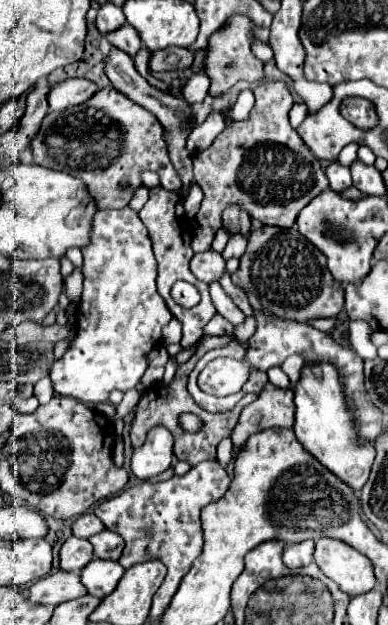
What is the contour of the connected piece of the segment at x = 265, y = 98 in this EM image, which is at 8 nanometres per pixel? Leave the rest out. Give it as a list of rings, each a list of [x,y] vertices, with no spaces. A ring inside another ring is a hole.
[[[264,81],[254,89],[254,95],[256,107],[250,119],[230,125],[204,153],[194,155],[194,179],[204,191],[204,201],[196,215],[200,229],[192,235],[194,253],[210,249],[210,243],[222,225],[222,211],[230,203],[238,203],[252,219],[258,219],[264,225],[286,229],[296,223],[298,213],[318,193],[328,189],[320,161],[288,123],[288,113],[294,105],[288,87],[282,81]]]

